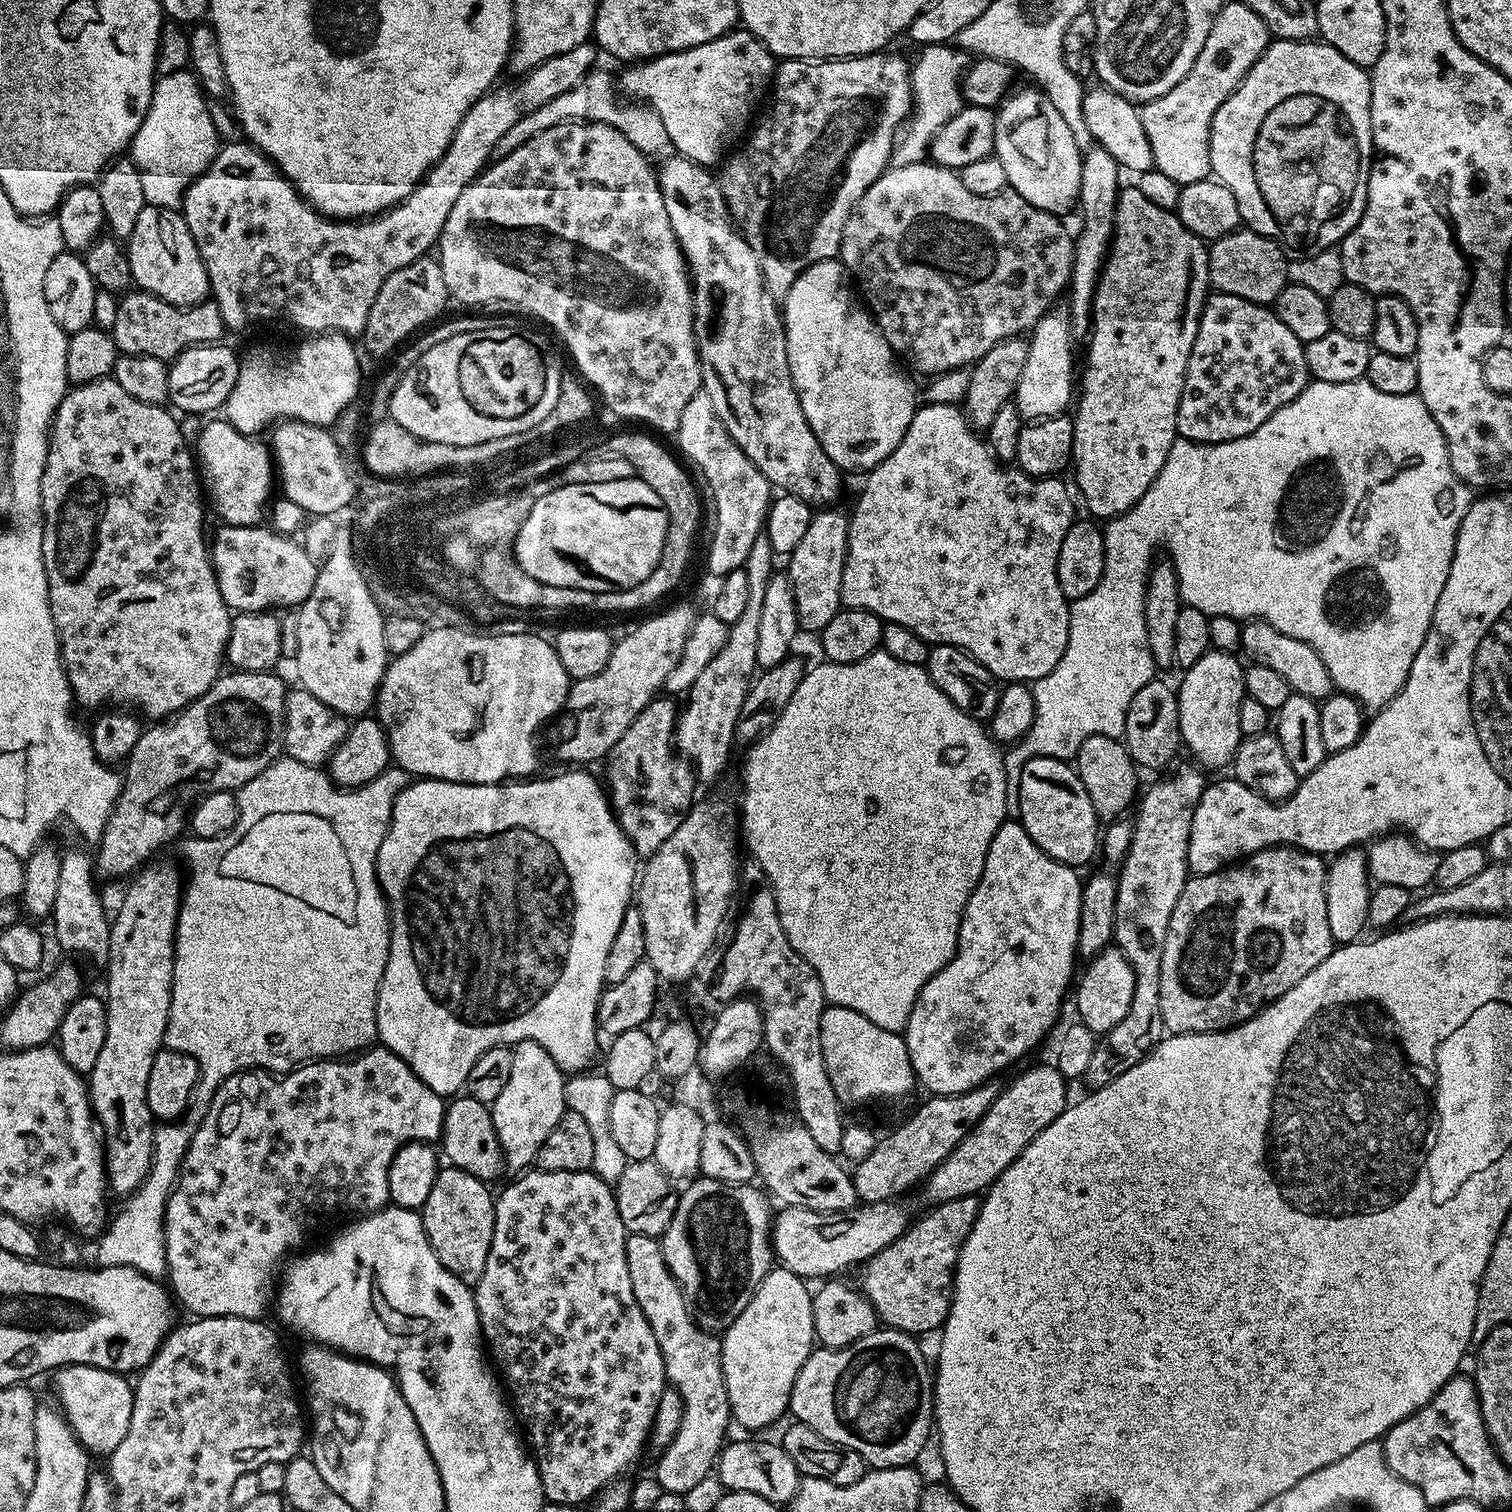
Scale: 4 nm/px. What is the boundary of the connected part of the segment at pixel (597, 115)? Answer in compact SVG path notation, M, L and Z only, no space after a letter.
M600 71L588 72L586 78L582 78L582 82L578 82L578 86L574 86L574 90L566 90L566 94L558 94L556 100L546 102L543 106L538 106L538 110L530 110L530 114L518 118L518 122L514 122L514 126L510 126L510 130L506 130L506 134L502 134L502 138L498 138L498 146L494 146L492 151L493 157L496 160L506 158L506 154L518 150L518 146L530 142L530 138L550 130L550 126L589 120L614 126L619 132L626 134L626 138L630 138L630 142L634 142L634 146L638 146L638 150L642 154L660 152L663 148L667 149L669 147L668 135L660 115L653 108L647 106L633 106L628 102L619 104L616 101L618 92L614 87L614 76Z

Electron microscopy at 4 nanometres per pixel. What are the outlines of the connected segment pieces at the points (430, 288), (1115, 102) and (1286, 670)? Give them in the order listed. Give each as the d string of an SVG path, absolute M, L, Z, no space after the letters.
M439 259L415 260L410 262L410 266L402 266L402 270L394 270L394 274L382 282L382 290L378 290L374 304L370 306L370 314L366 314L362 333L365 350L372 356L384 356L394 351L411 332L430 323L447 304L450 304L450 297Z
M1103 86L1089 87L1084 94L1082 114L1086 117L1086 130L1090 130L1093 141L1104 148L1120 165L1125 173L1149 172L1155 168L1154 150L1150 150L1150 138L1146 138L1146 130L1142 126L1140 108L1125 96L1119 96Z
M1264 620L1247 621L1240 629L1240 648L1249 657L1251 663L1270 666L1280 677L1286 678L1297 696L1305 696L1314 701L1321 701L1333 695L1330 670L1326 670L1326 662L1318 658L1318 654L1306 642L1298 638L1290 638L1290 634L1282 634L1282 630L1274 630Z

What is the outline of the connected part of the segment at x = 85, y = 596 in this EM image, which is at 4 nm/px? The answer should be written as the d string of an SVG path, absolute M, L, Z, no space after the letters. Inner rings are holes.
M111 378L92 380L88 384L78 384L69 387L67 394L62 398L62 402L56 407L56 414L52 418L52 426L48 438L46 466L44 467L42 482L40 483L40 509L44 515L42 558L44 559L44 569L46 570L46 578L48 579L48 601L50 602L50 610L54 618L56 636L60 639L60 661L64 663L64 673L68 675L68 684L72 688L73 701L79 707L81 704L84 708L100 708L103 704L133 704L137 708L137 710L135 709L137 713L145 712L150 718L149 721L152 722L160 722L165 718L175 716L187 704L194 702L198 698L202 698L202 694L206 694L206 690L210 690L210 686L214 686L214 682L222 675L223 668L220 667L225 667L226 664L228 639L232 633L232 622L234 619L233 613L226 606L226 602L222 602L222 590L218 590L218 582L212 569L210 540L207 535L204 537L204 504L200 501L202 480L198 475L198 464L194 459L194 452L190 447L189 441L184 439L184 435L180 429L180 420L177 417L172 417L171 414L173 415L167 407L159 404L138 402L138 398L134 398L131 394L126 394L126 390L122 390L122 386L118 386L118 382Z

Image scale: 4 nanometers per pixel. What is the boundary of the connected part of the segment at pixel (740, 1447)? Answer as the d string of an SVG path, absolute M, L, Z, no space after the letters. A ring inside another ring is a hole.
M736 1440L733 1444L732 1441L725 1443L724 1447L720 1449L719 1456L716 1457L714 1475L729 1492L758 1494L777 1506L787 1506L792 1501L802 1479L794 1462L790 1462L790 1454L786 1454L784 1447L779 1443L771 1444L768 1440Z

